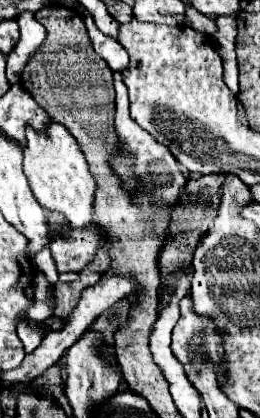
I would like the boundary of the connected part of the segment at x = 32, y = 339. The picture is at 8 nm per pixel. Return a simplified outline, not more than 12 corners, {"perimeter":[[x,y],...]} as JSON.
{"perimeter":[[22,319],[18,337],[26,353],[34,351],[48,327],[44,321]]}

